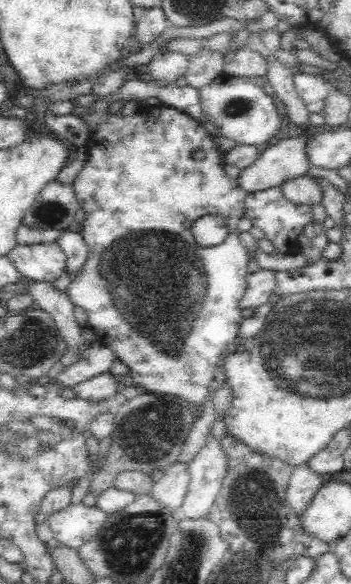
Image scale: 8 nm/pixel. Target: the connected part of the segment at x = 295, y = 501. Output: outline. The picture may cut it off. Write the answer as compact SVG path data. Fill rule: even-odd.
M307 463L293 467L287 489L287 503L296 515L308 509L314 494L325 482L321 475L314 473Z

